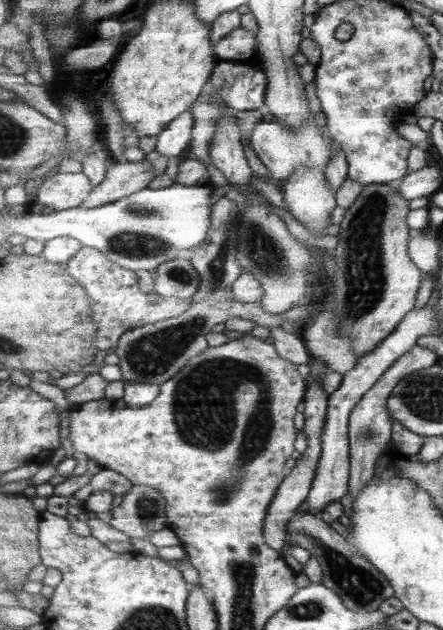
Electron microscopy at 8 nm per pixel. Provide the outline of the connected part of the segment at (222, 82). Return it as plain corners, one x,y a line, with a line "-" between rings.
218,60
209,88
214,88
216,93
220,93
220,99
236,112
256,110
265,107
268,77
262,69
249,66
249,63

